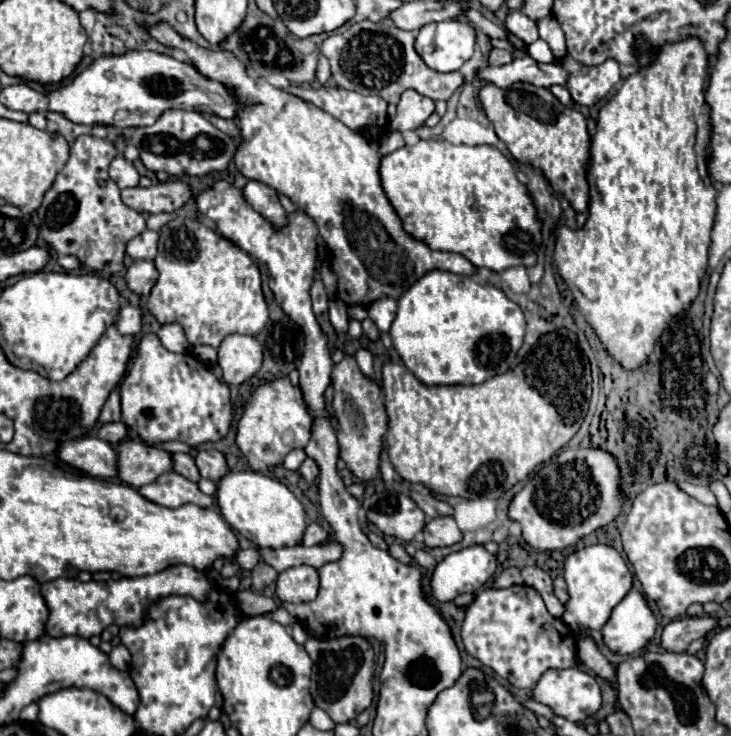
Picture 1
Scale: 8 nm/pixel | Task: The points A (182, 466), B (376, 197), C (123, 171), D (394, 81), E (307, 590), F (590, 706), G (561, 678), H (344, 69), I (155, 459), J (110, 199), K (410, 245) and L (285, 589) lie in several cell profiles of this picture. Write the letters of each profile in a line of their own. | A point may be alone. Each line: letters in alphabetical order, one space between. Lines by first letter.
A
B K
C
D H
E L
F G
I
J

